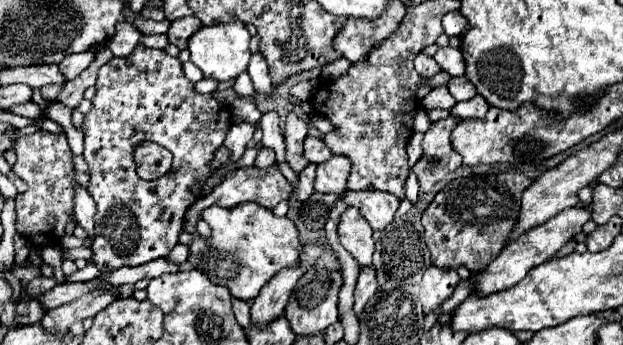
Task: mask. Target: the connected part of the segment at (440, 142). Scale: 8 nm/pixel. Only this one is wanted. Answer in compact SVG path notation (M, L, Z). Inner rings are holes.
M450 114L444 120L432 122L432 126L424 132L424 156L414 166L414 172L420 182L420 194L430 192L438 180L462 166L462 156L456 154L456 150L450 144L450 132L458 122L460 118Z

